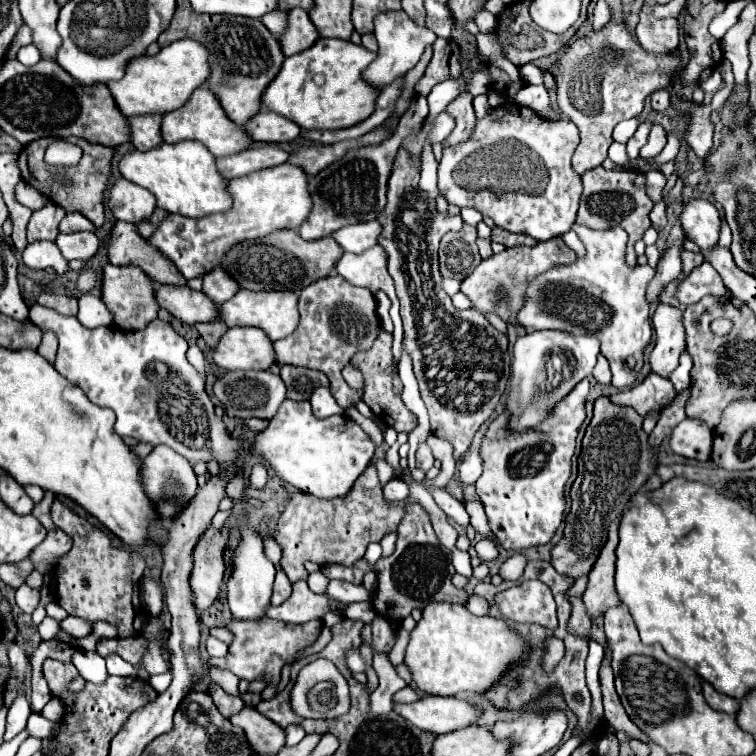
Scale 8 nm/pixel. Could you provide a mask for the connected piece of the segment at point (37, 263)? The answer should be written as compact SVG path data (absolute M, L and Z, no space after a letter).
M37 241L36 244L28 244L26 250L22 252L22 260L32 270L46 270L50 266L60 276L68 270L68 262L62 260L60 250L52 241Z

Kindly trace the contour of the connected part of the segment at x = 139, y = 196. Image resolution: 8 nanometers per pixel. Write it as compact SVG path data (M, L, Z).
M116 178L110 186L108 208L116 220L134 224L136 220L144 220L154 212L156 200L152 192L128 182L126 178Z

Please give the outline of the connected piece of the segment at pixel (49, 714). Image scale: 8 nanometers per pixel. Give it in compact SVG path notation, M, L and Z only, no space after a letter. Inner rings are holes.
M52 698L52 700L50 700L46 706L44 706L42 716L44 716L44 718L48 718L48 720L58 722L58 720L64 716L64 704L62 704L62 700Z

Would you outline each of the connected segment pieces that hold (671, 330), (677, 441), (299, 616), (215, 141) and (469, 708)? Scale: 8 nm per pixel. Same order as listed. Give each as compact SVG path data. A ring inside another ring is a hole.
M658 304L652 324L656 330L656 346L650 354L650 366L652 372L668 378L678 368L678 358L686 350L682 312L674 306Z
M686 418L672 430L670 448L680 456L706 462L712 454L712 430L700 420Z
M300 580L292 585L292 596L280 606L270 606L268 616L286 624L304 624L314 616L314 612L342 612L346 606L328 602L326 594L314 594L307 582Z
M198 88L188 102L174 110L164 114L162 118L162 138L164 142L172 144L172 142L180 142L180 140L198 140L202 142L216 158L218 156L228 156L228 154L236 154L240 150L246 150L248 144L252 140L248 140L248 136L244 136L244 128L236 126L234 122L230 122L222 110L222 106L218 104L216 96L208 90L208 88Z
M424 696L412 704L394 704L394 712L404 716L416 728L432 734L470 726L480 716L480 710L466 700L442 696Z

